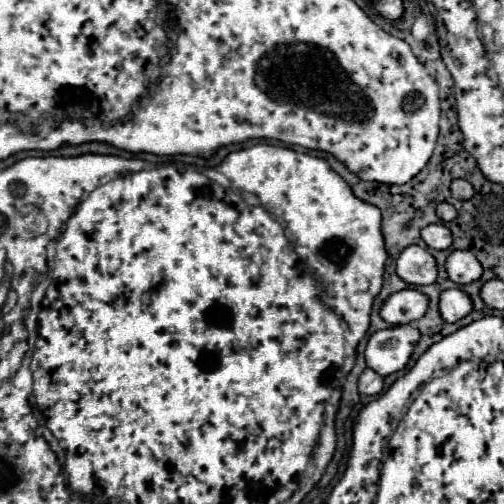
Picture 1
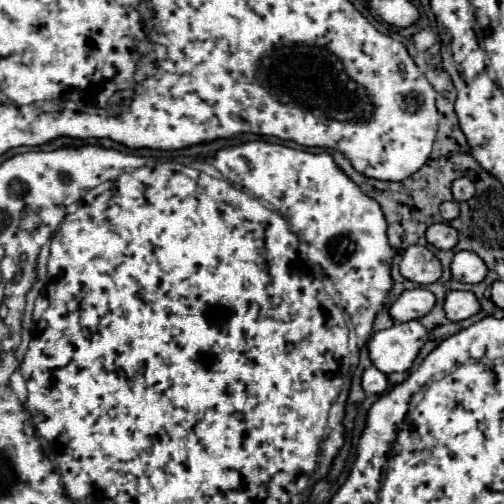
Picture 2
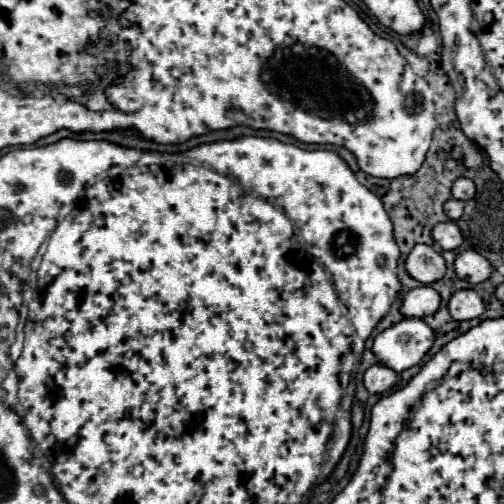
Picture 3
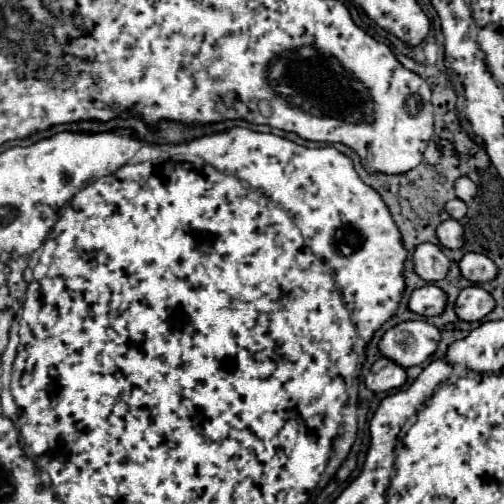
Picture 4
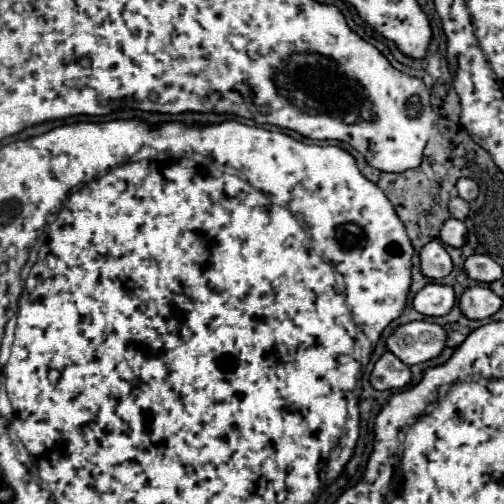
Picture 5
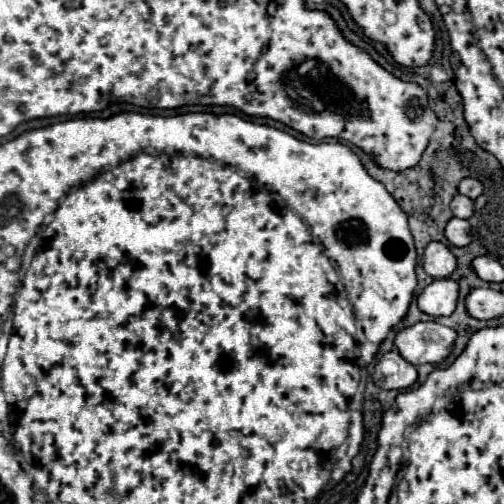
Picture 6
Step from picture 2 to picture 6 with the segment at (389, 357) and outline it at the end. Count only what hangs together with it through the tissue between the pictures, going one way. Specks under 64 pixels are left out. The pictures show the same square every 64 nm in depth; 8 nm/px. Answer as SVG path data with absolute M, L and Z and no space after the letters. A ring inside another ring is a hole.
M416 322L410 328L402 328L394 346L398 354L410 364L426 364L426 362L442 362L448 356L450 344L456 340L456 332L438 322Z

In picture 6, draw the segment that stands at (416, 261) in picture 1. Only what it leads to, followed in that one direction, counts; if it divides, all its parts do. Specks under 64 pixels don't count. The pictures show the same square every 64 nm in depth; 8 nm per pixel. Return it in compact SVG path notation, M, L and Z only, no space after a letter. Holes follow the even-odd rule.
M430 242L424 250L422 266L424 266L424 272L432 278L448 278L456 268L456 260L446 244Z

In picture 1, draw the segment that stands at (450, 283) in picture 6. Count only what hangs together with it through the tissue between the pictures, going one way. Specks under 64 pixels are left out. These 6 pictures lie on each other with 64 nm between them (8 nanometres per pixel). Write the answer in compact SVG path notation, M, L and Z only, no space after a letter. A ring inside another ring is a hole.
M406 288L406 290L390 294L382 302L380 316L390 326L402 326L402 324L410 324L418 320L420 316L424 316L426 306L428 306L428 298L422 292Z

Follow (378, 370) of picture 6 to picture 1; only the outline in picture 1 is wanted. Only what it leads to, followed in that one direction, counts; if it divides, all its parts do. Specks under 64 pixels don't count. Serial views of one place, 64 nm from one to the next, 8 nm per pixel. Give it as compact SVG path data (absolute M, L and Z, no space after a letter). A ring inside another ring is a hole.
M366 368L362 374L360 374L360 380L358 380L358 392L360 394L366 394L366 396L372 396L372 394L378 394L384 386L384 380L380 374L376 374L374 370Z

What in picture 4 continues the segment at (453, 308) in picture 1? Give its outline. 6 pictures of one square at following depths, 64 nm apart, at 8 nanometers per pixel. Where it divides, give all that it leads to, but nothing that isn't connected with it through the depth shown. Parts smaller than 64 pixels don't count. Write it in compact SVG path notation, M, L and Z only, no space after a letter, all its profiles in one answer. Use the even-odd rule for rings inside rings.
M478 286L464 288L454 302L454 312L460 320L482 320L492 308L492 296Z

